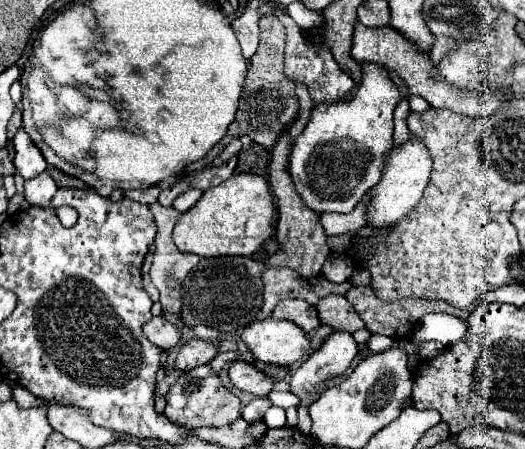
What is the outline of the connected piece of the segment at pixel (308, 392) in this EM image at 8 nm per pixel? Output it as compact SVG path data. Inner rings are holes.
M333 331L333 333L321 343L321 347L315 349L315 351L305 359L305 363L299 365L299 369L293 373L293 379L291 379L291 393L295 393L295 395L301 399L301 403L299 403L299 423L297 423L297 429L301 429L303 433L309 433L309 429L311 429L311 417L309 417L307 407L319 397L319 395L317 395L319 383L321 383L321 381L327 381L327 379L331 379L331 377L335 377L335 375L341 375L341 373L351 365L353 357L355 357L357 353L359 353L359 345L357 345L357 341L353 339L351 333L347 333L347 331Z

